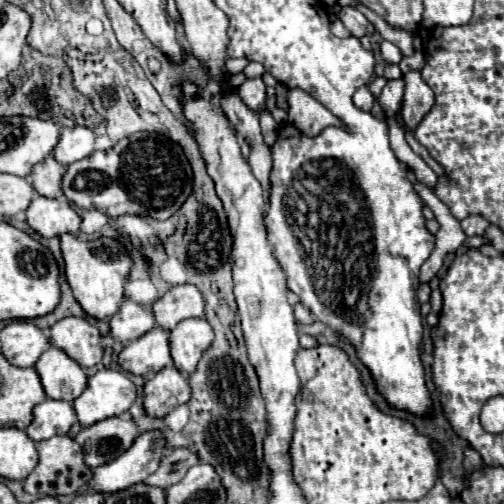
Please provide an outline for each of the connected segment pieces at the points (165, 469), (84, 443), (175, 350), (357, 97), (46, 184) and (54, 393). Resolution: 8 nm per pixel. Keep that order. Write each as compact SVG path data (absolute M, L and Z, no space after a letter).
M190 448L168 450L168 456L164 456L164 460L160 462L160 468L152 476L148 476L148 480L144 480L144 482L152 484L152 486L168 488L168 486L180 482L184 478L184 474L188 472L188 468L192 468L198 462L200 462L200 456L196 452L192 452Z
M122 414L82 428L76 442L84 448L84 462L90 468L96 468L126 452L138 434L140 430L134 418L130 414Z
M204 318L182 320L172 330L172 360L184 374L194 374L200 358L214 342L214 330Z
M360 86L356 92L354 92L354 104L366 112L372 110L372 102L374 102L374 96L372 92L368 90L368 86Z
M48 158L36 164L36 168L32 168L30 182L38 194L48 196L48 198L60 198L64 174L66 174L66 166L54 158Z
M54 346L40 356L36 370L40 372L40 380L44 384L44 392L48 392L48 398L72 402L88 386L86 370L64 350Z

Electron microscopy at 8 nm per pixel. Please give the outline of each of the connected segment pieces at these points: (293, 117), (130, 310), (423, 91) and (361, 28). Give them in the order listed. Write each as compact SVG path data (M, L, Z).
M300 88L288 90L288 120L296 128L300 128L306 136L316 136L326 126L338 124L340 128L344 128L340 118L336 118L314 96L310 96L308 92L304 92Z
M124 300L120 312L110 318L110 336L120 342L132 342L134 338L144 336L156 326L156 318L152 308L136 304L132 300Z
M418 70L404 74L404 102L402 102L402 118L408 128L416 128L420 120L430 112L434 104L434 92L422 80Z
M344 6L344 8L340 10L338 18L340 18L340 20L342 20L342 24L350 30L350 34L352 34L352 36L362 38L362 36L366 34L368 20L366 20L366 16L364 16L360 10L356 10L354 6Z

